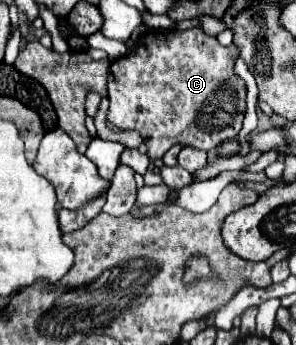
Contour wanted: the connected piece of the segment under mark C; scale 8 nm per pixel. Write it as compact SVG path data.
M187 29L187 31L147 31L147 35L135 45L133 51L129 51L125 57L117 59L111 67L109 67L109 111L107 111L107 121L119 129L133 129L133 131L139 131L139 135L143 137L145 145L149 147L149 159L155 161L155 159L161 159L163 153L171 147L171 145L189 145L189 147L195 147L195 149L203 149L203 151L209 151L213 147L217 147L221 141L225 139L233 139L237 137L237 133L241 131L241 125L243 125L243 117L245 117L245 81L237 77L233 65L235 65L235 59L239 57L239 49L237 45L229 45L229 47L223 47L215 37L211 35L205 35L201 29Z

